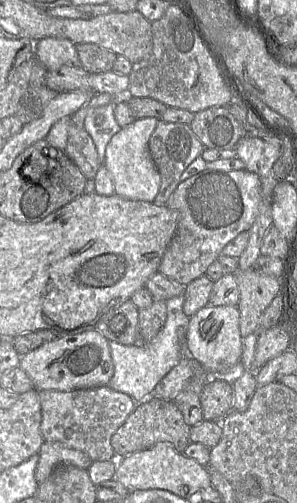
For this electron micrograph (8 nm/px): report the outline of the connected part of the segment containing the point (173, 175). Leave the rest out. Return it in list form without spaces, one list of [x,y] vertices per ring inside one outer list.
[[[158,120],[158,124],[149,139],[149,153],[161,178],[158,194],[153,201],[155,205],[166,205],[168,198],[181,182],[180,177],[183,171],[198,156],[201,156],[205,148],[190,125]]]

